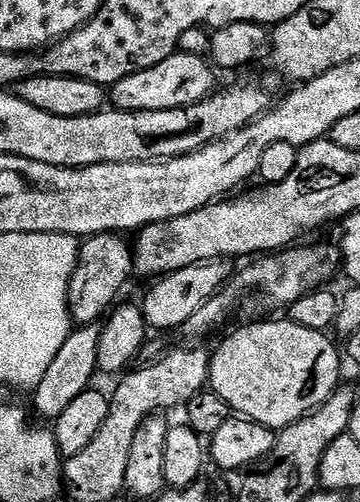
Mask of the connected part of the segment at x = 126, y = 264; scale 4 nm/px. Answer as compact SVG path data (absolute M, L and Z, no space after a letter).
M119 233L93 235L82 240L79 249L79 264L71 278L69 301L71 316L79 325L95 325L112 310L115 298L123 291L135 271L135 256L130 242L126 243Z

